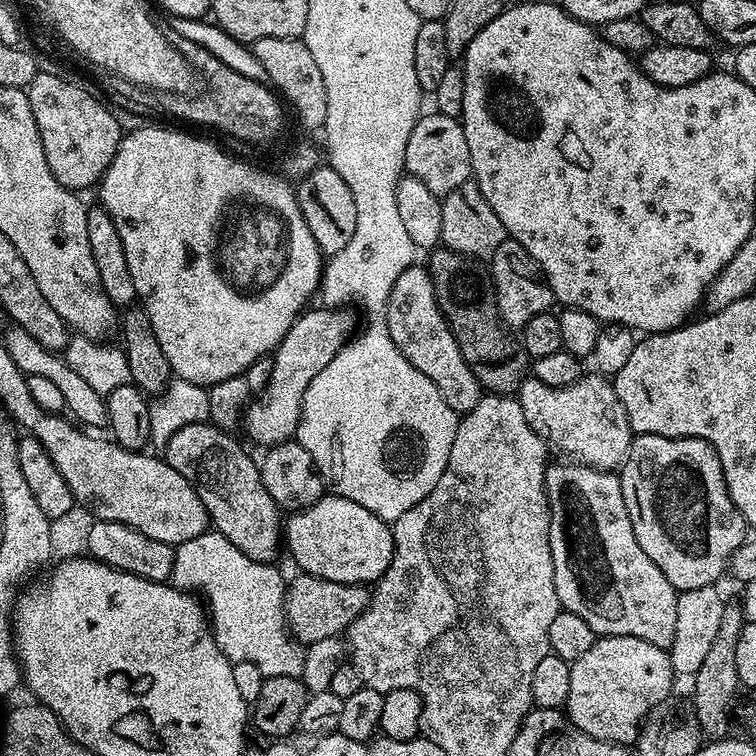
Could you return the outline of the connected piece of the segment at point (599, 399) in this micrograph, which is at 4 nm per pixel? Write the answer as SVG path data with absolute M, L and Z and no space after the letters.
M584 374L570 386L555 388L534 378L525 378L518 399L527 422L541 439L553 449L565 452L568 455L565 457L575 463L616 470L627 458L634 433L611 379Z

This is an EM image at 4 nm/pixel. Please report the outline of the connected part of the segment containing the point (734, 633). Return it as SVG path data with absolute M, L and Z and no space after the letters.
M725 603L717 636L714 638L714 642L711 643L706 658L703 659L692 680L694 682L692 684L690 707L698 718L701 733L709 741L723 740L729 735L728 715L732 712L732 699L736 696L736 688L741 687L741 682L738 678L738 665L734 658L734 646L738 646L738 634L744 629L745 623L739 603Z

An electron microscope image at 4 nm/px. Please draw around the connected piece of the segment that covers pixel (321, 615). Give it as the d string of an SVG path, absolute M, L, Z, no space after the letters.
M296 574L284 593L284 615L291 635L301 645L322 642L322 638L340 636L368 608L370 592L362 584L330 582L317 576Z

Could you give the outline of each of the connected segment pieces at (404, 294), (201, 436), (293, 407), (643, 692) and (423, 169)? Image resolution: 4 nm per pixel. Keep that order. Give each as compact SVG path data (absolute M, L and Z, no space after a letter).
M413 266L402 270L402 274L398 274L398 282L394 282L394 286L390 290L388 305L384 307L384 321L390 330L390 338L394 338L394 346L398 346L398 350L403 356L415 368L422 370L422 374L426 374L426 378L430 382L434 382L434 386L438 386L442 398L446 398L446 406L450 406L458 414L469 413L482 397L482 389L474 378L470 366L462 358L462 350L458 350L458 342L448 328L446 318L440 313L432 278L428 275L427 267Z
M211 422L182 426L182 430L178 430L178 434L174 434L174 438L170 438L170 442L163 448L162 456L194 488L195 494L202 500L211 527L213 529L216 527L220 531L217 533L223 539L234 542L234 546L238 546L238 550L242 550L246 558L263 564L272 564L275 561L276 551L279 548L281 551L282 548L282 516L280 520L279 514L276 513L279 512L278 505L274 502L274 498L270 498L270 490L262 486L259 463L255 459L252 461L248 457L247 450L232 436L235 435L216 427Z
M332 306L319 307L296 317L292 329L282 338L272 356L274 370L262 390L261 396L264 397L261 400L253 399L243 413L243 431L248 431L249 438L256 444L283 444L295 437L296 428L300 425L300 399L304 397L306 386L314 382L314 374L320 373L353 335L350 313L340 312L344 310Z
M601 636L582 658L571 661L571 666L566 715L577 730L607 744L635 745L640 725L650 710L673 695L674 671L669 653L642 642L642 638Z
M435 110L421 115L414 130L410 130L410 142L406 142L404 172L418 178L430 194L443 198L450 190L458 190L462 182L473 179L470 162L470 146L466 146L463 123L457 117L447 116Z

